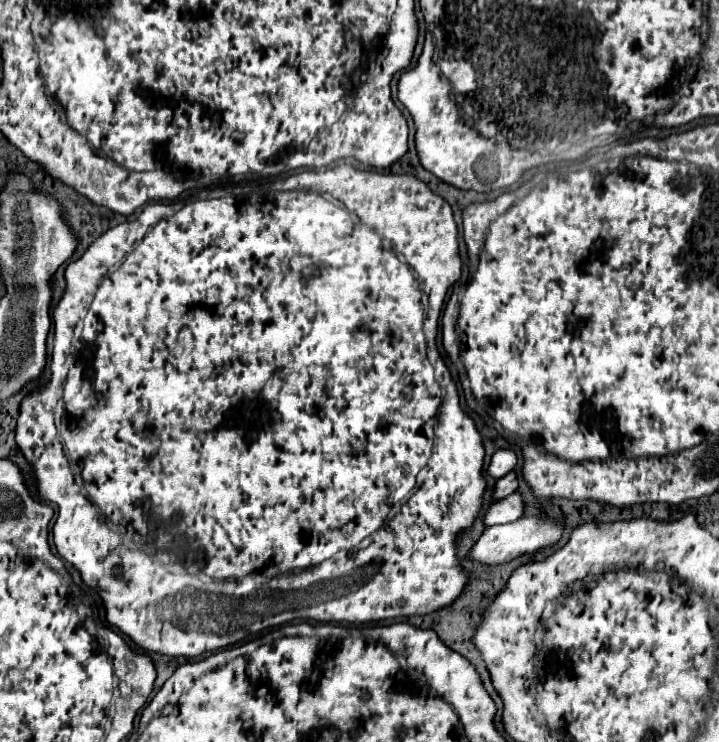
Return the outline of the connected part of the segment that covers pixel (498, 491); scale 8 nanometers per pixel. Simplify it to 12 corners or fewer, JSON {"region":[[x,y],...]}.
{"region":[[514,472],[496,480],[494,500],[502,500],[518,488]]}

